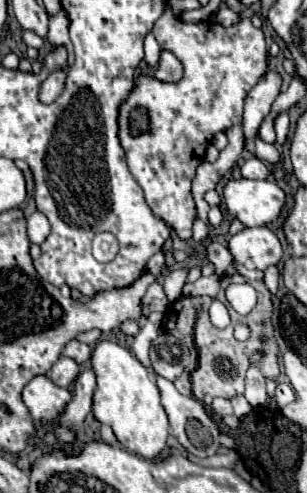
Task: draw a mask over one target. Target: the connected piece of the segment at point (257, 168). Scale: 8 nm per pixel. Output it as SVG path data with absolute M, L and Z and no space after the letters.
M249 157L243 165L241 165L241 175L247 179L265 179L269 175L267 165L257 159L257 157Z

